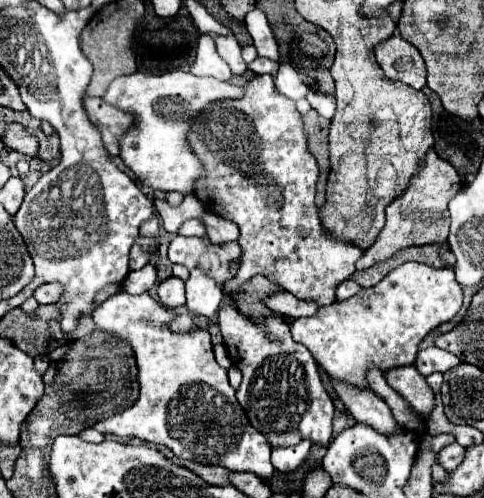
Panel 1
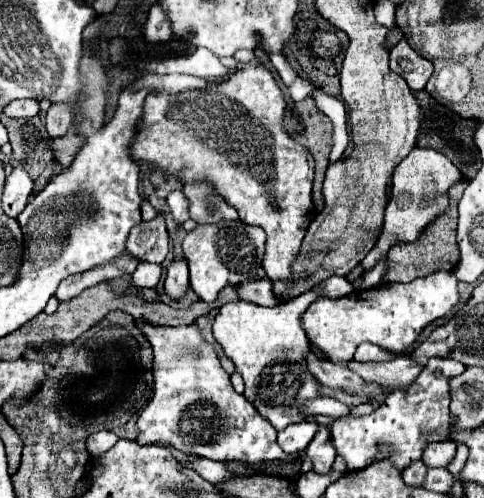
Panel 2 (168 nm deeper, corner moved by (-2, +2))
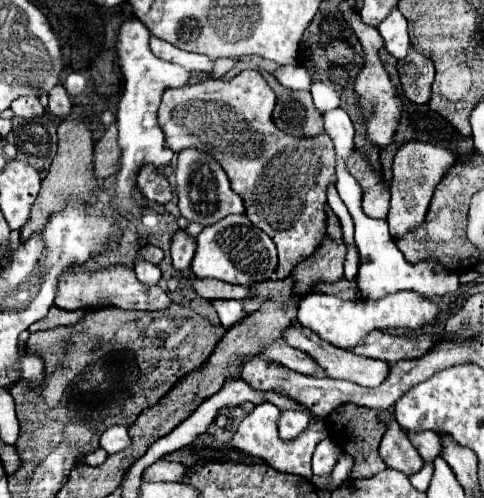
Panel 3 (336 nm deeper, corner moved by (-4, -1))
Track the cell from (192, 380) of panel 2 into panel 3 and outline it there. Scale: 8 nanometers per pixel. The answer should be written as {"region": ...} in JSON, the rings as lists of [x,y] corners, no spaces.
{"region":[[[262,403],[262,405],[256,405],[252,409],[252,413],[248,413],[236,433],[232,435],[232,441],[220,441],[218,437],[210,435],[210,433],[202,433],[198,435],[194,441],[192,441],[192,447],[198,447],[198,449],[218,449],[218,451],[224,451],[224,449],[234,449],[234,451],[240,451],[244,455],[252,455],[252,457],[260,457],[264,459],[270,467],[274,467],[276,471],[282,471],[282,473],[292,473],[292,475],[300,475],[300,477],[306,477],[306,479],[312,479],[312,469],[310,469],[310,461],[312,461],[312,453],[316,449],[316,445],[326,437],[326,429],[322,425],[320,419],[312,419],[312,423],[308,425],[308,429],[294,441],[282,441],[278,437],[278,419],[280,419],[280,409],[272,403]]]}

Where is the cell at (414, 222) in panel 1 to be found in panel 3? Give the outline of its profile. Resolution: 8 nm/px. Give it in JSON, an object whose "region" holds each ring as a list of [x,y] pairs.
{"region":[[[410,141],[398,149],[394,157],[394,167],[392,167],[394,177],[390,183],[390,193],[392,193],[390,211],[386,217],[390,225],[390,235],[394,239],[400,239],[402,235],[416,229],[424,221],[436,185],[444,179],[444,175],[450,171],[454,163],[456,163],[456,157],[448,149],[434,147],[420,141]]]}

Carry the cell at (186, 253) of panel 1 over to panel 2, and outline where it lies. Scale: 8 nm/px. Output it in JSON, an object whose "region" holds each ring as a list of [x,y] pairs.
{"region":[[[224,220],[218,224],[196,226],[186,234],[182,250],[190,266],[190,286],[204,302],[216,300],[218,292],[226,286],[236,286],[248,280],[256,280],[262,270],[266,248],[266,234],[258,226],[244,224],[242,220]]]}

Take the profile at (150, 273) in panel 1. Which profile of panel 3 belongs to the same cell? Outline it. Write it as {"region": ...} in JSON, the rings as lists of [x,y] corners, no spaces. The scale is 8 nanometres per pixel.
{"region":[[[146,261],[136,263],[134,273],[136,273],[138,281],[142,281],[144,285],[156,285],[160,281],[160,277],[162,277],[160,275],[160,267],[158,265],[152,265],[152,263],[146,263]]]}

